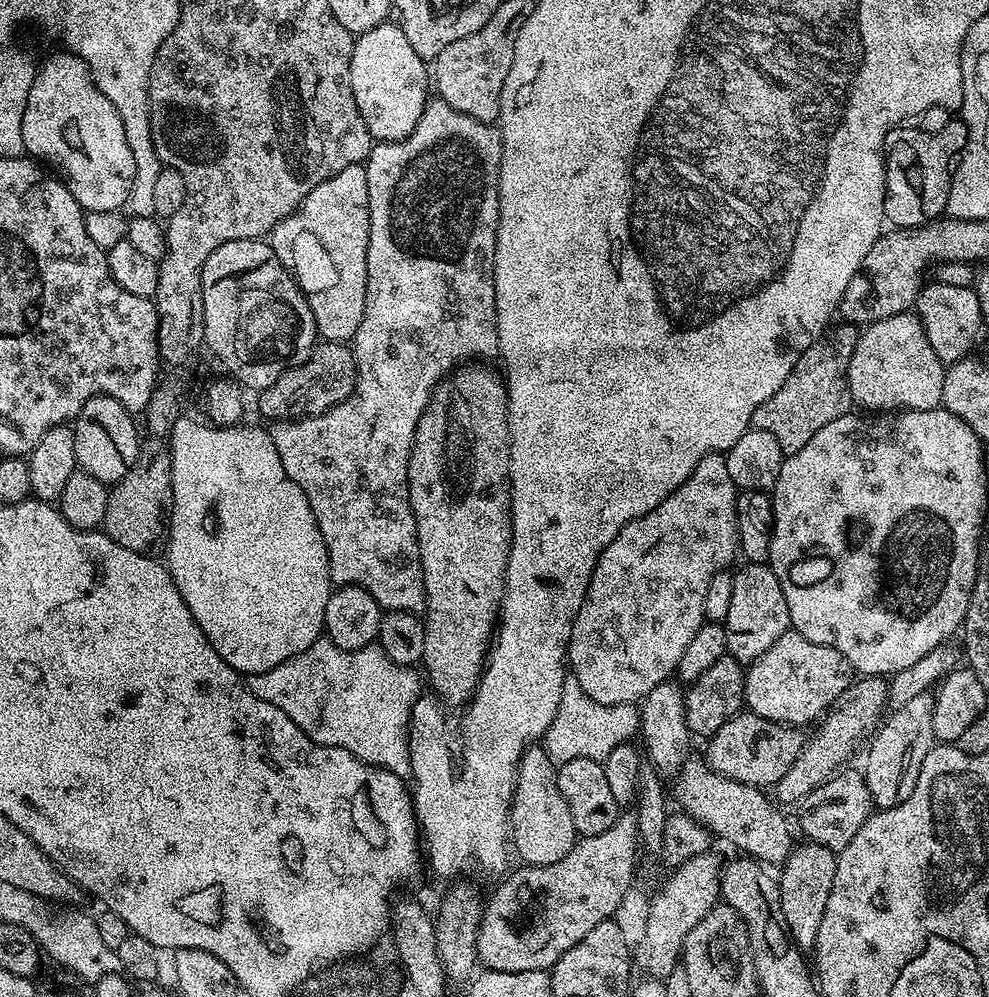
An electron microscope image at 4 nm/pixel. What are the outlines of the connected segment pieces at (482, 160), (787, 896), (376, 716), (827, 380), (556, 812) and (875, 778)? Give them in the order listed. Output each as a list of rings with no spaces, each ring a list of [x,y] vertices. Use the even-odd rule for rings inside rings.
[[[439,98],[429,99],[424,113],[414,130],[401,140],[385,140],[372,145],[372,153],[366,161],[368,205],[370,206],[370,242],[366,262],[366,310],[360,323],[359,339],[364,339],[364,356],[358,360],[358,383],[355,392],[328,412],[317,416],[305,416],[299,420],[276,422],[271,425],[272,441],[282,458],[282,466],[289,478],[304,492],[306,502],[316,519],[318,530],[328,551],[328,573],[336,586],[356,585],[364,588],[390,612],[425,611],[424,571],[420,565],[420,547],[416,537],[416,519],[408,501],[408,459],[416,437],[416,427],[428,408],[428,399],[437,384],[465,362],[488,362],[499,357],[500,339],[496,329],[496,287],[494,286],[494,258],[496,257],[496,231],[500,221],[500,134],[492,124],[483,124],[458,110],[454,110]]]
[[[804,842],[804,845],[793,847],[788,859],[778,872],[780,885],[780,909],[782,923],[792,938],[792,943],[801,950],[808,950],[815,945],[818,926],[830,898],[830,890],[836,873],[837,853],[826,846]]]
[[[329,638],[316,640],[305,652],[282,662],[265,672],[254,672],[247,677],[248,689],[259,700],[278,706],[298,725],[315,744],[334,746],[350,750],[360,760],[385,768],[398,777],[408,778],[412,774],[412,763],[408,753],[408,725],[412,722],[412,711],[422,695],[422,676],[416,668],[398,666],[390,662],[379,646],[369,646],[356,651],[340,649]]]
[[[840,322],[836,329],[825,331],[798,358],[786,382],[765,404],[760,404],[752,415],[752,424],[778,438],[785,457],[793,456],[822,426],[840,416],[849,415],[854,401],[848,393],[848,367],[854,346],[860,340],[857,325]]]
[[[543,747],[524,749],[516,769],[516,793],[512,796],[510,813],[510,840],[516,843],[516,852],[525,865],[546,866],[566,858],[576,845],[578,833],[570,818],[570,806],[562,798],[556,781],[557,765]]]
[[[927,691],[918,694],[910,702],[899,705],[895,709],[896,713],[889,720],[887,717],[871,737],[867,745],[868,761],[862,767],[862,775],[864,788],[872,795],[873,805],[877,809],[893,808],[910,798],[914,782],[918,782],[922,762],[934,746],[932,702],[933,697]]]

